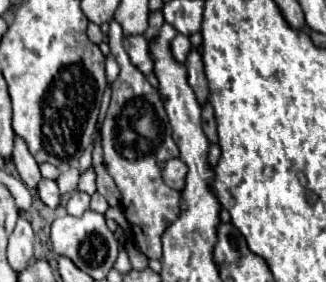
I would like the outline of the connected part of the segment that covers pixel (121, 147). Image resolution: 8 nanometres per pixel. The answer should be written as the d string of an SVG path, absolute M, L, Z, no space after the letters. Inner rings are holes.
M110 20L110 50L120 64L120 74L112 84L112 102L102 126L104 164L122 194L122 210L130 222L134 242L148 258L162 258L162 234L180 216L180 194L168 188L162 180L162 168L170 158L176 158L178 146L172 140L172 130L166 118L164 102L156 88L130 62L122 48L122 28ZM116 126L118 128L116 132Z

